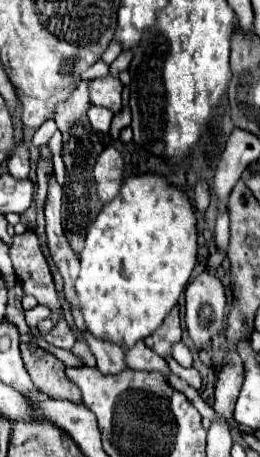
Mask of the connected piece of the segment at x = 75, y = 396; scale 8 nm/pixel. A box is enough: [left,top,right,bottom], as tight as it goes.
[20,343,82,403]

